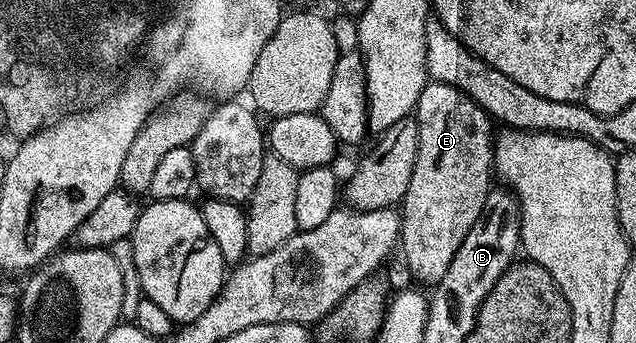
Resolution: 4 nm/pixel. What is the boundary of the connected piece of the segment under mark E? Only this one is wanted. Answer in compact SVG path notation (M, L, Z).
M427 83L424 91L420 94L420 102L416 109L416 119L418 122L418 149L416 150L416 166L412 170L412 182L408 182L408 190L404 194L400 205L400 215L402 217L402 235L400 237L400 256L406 259L406 268L419 280L419 285L427 284L433 286L440 282L440 278L444 278L444 273L448 270L448 266L452 266L452 258L456 258L456 250L460 250L460 242L464 242L464 238L468 238L468 230L472 230L472 226L480 218L480 214L484 210L484 202L488 198L488 194L492 190L492 183L496 173L494 170L494 141L496 139L496 124L487 112L480 106L476 106L476 102L472 102L472 98L468 98L468 94L464 94L460 90L456 90L456 86L448 86L447 84Z

